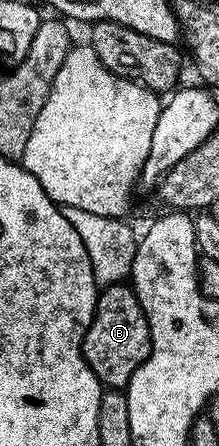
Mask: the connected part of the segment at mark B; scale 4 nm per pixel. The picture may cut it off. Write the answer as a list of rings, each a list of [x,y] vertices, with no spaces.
[[[130,284],[104,288],[95,299],[95,314],[83,337],[83,357],[100,385],[107,389],[126,390],[133,371],[151,354],[151,332],[139,296]]]

